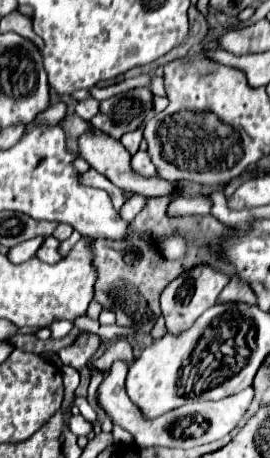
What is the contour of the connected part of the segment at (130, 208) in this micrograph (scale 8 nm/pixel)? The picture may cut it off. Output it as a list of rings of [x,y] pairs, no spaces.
[[[133,196],[133,198],[129,198],[129,200],[121,206],[121,210],[119,210],[119,212],[121,212],[121,216],[123,216],[125,220],[129,220],[129,222],[131,222],[143,206],[145,206],[145,200],[143,200],[143,198],[139,198],[139,196]]]

